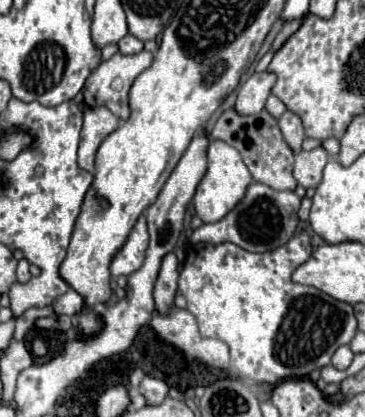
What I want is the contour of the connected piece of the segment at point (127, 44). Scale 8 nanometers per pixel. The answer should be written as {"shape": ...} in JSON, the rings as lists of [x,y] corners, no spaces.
{"shape":[[[125,35],[121,41],[119,41],[119,51],[129,55],[129,53],[139,53],[143,51],[143,41],[139,41],[137,37],[133,35]]]}

